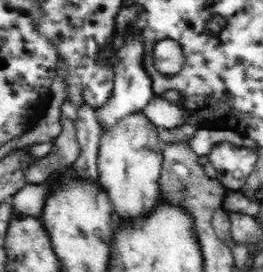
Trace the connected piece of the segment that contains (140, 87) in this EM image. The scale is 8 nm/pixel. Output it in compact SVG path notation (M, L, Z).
M128 31L128 41L124 41L117 51L119 61L115 65L115 75L113 79L113 89L109 93L108 99L96 107L95 114L101 129L110 130L114 125L118 125L122 119L136 113L140 113L146 104L156 95L152 89L152 77L142 66L142 56L144 55L144 46L141 39L136 39Z

